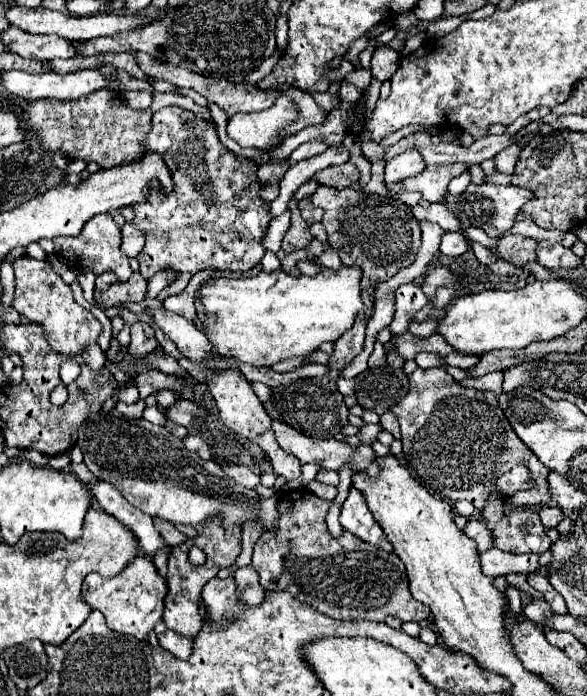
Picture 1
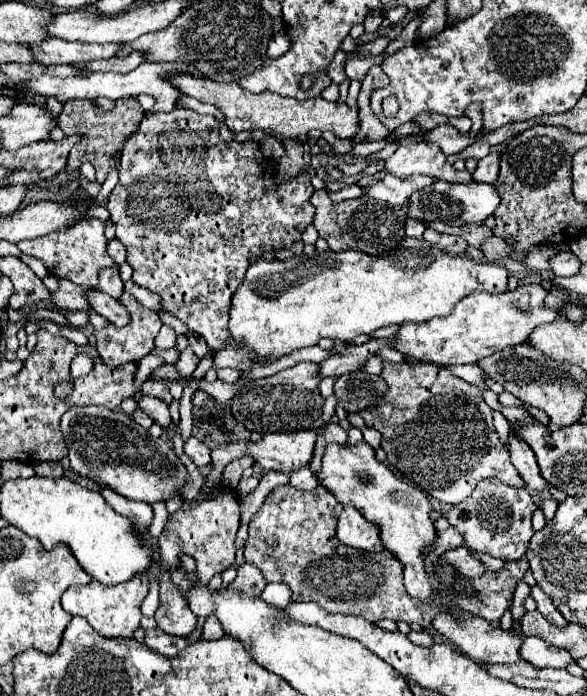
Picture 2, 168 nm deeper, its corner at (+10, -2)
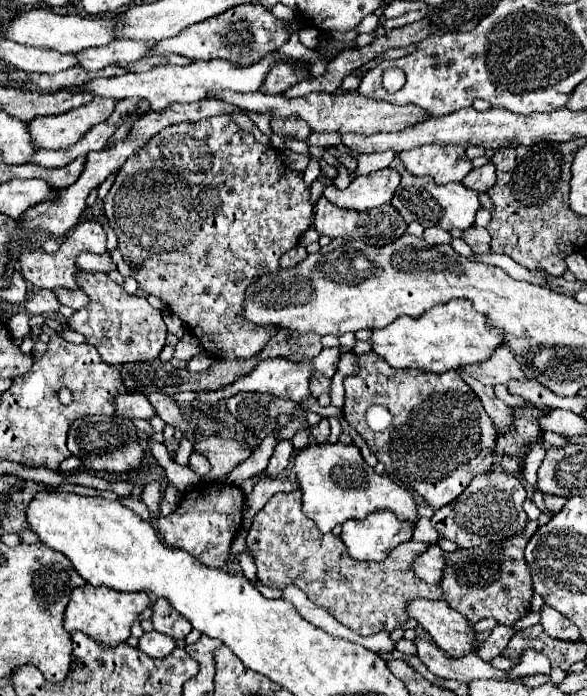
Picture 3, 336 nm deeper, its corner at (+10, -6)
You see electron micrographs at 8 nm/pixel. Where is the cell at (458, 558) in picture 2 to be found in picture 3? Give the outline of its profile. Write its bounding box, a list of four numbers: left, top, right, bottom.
[412,544,444,584]

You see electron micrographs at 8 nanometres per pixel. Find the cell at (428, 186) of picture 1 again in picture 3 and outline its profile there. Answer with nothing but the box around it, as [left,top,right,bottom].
[322,168,400,212]

